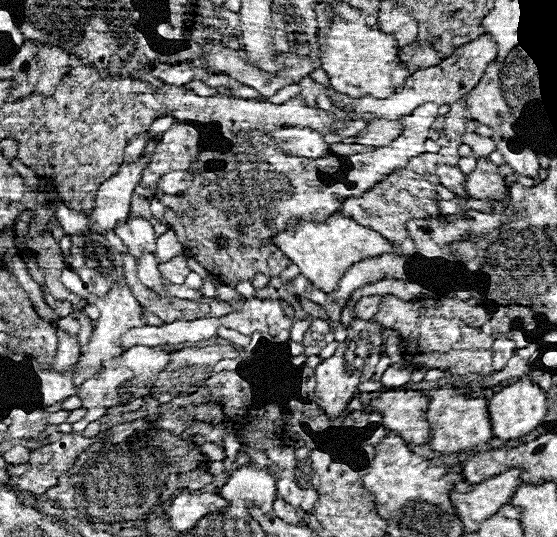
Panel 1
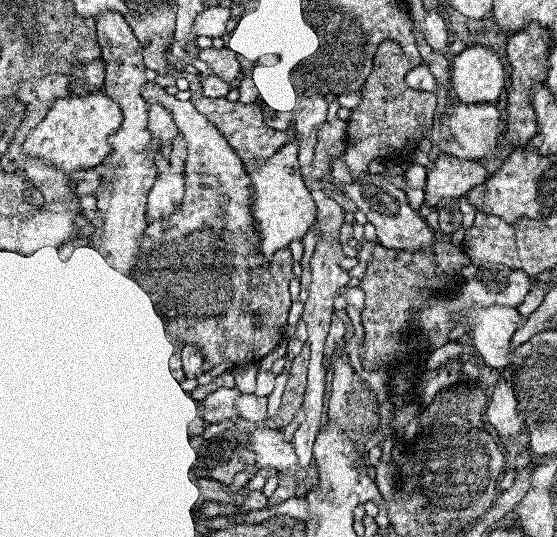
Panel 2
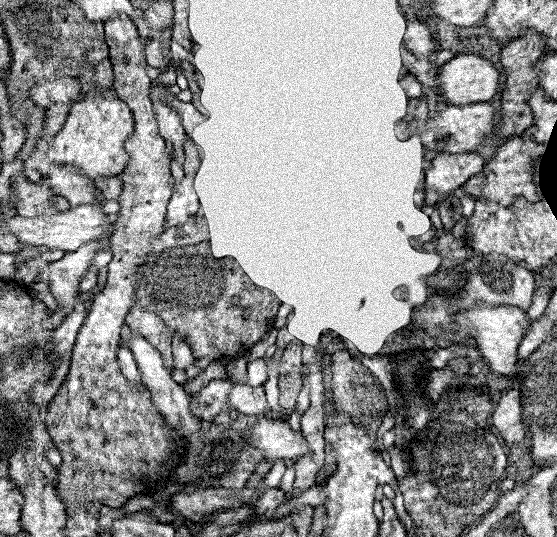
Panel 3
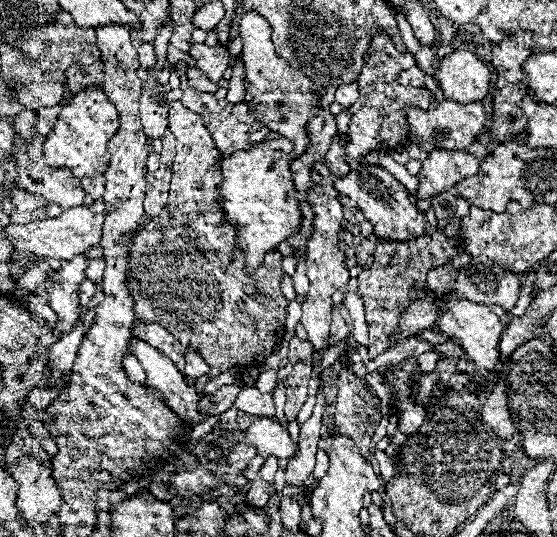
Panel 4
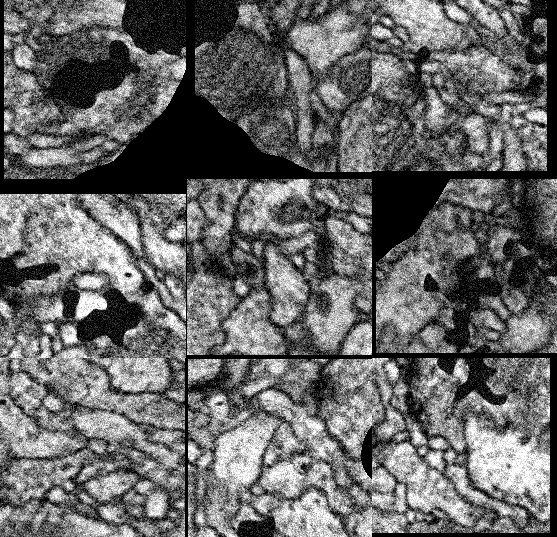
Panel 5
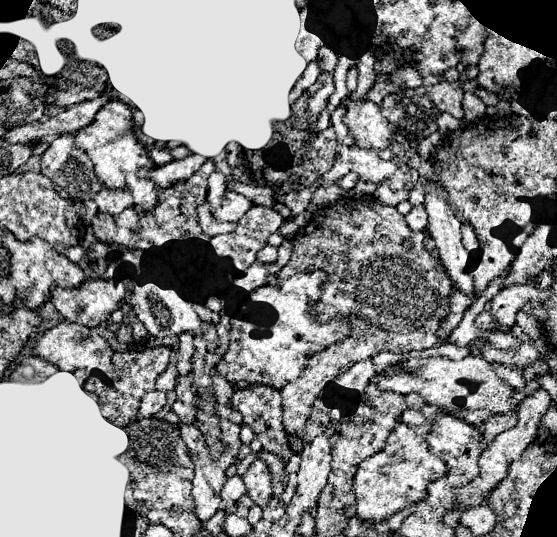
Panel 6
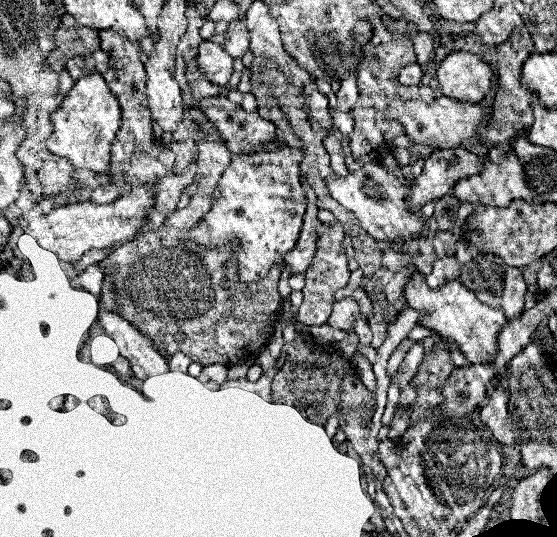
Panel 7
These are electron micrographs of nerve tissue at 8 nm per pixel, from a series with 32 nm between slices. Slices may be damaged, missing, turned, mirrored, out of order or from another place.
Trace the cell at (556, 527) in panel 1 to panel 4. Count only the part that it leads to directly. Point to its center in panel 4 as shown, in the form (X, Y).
(553, 75)

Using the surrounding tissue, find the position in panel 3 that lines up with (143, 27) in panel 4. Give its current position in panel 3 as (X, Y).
(149, 23)

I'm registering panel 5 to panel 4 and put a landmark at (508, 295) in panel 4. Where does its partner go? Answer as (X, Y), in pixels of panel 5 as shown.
(329, 94)

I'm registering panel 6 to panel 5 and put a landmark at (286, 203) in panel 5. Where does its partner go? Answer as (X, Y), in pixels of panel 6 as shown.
(165, 303)

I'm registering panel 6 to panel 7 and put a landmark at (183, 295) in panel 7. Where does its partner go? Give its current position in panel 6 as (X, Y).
(390, 280)

